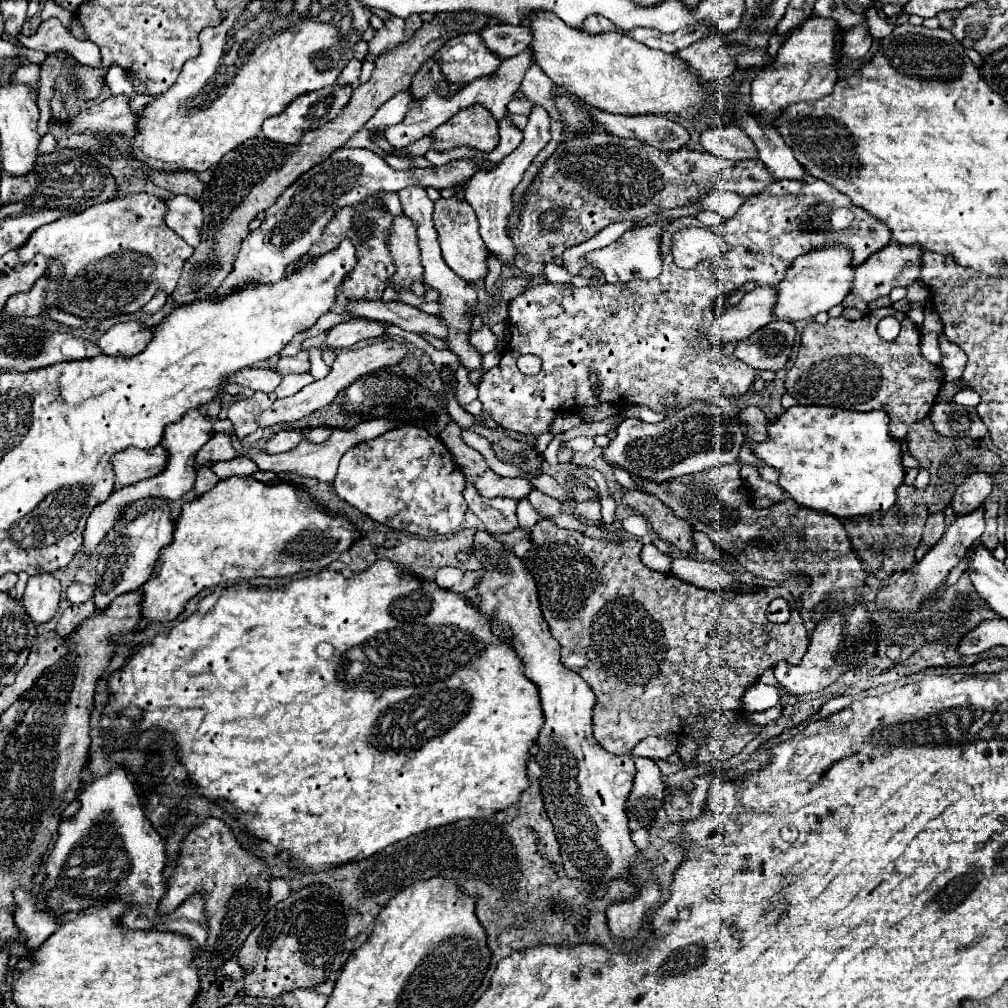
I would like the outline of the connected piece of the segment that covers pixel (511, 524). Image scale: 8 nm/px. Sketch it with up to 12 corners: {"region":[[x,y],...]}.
{"region":[[464,490],[470,510],[490,534],[518,528],[516,502]]}

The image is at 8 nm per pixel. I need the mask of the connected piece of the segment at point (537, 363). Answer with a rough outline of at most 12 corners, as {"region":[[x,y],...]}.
{"region":[[526,354],[518,358],[517,366],[526,375],[541,370],[541,360]]}

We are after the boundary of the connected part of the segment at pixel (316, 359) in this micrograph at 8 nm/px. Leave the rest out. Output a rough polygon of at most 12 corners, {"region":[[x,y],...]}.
{"region":[[310,350],[310,374],[324,378],[330,368],[324,364],[320,352]]}

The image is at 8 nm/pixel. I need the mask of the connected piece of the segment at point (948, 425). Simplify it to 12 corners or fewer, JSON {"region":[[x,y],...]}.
{"region":[[936,402],[932,420],[942,436],[984,438],[974,408]]}

